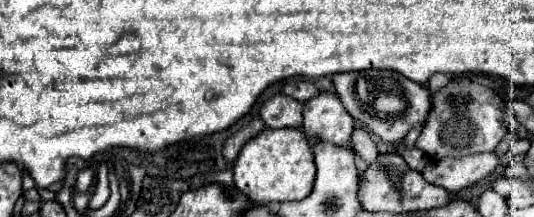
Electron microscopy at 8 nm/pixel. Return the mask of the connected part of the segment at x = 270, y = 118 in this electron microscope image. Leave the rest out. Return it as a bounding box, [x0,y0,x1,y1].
[260,94,302,128]

